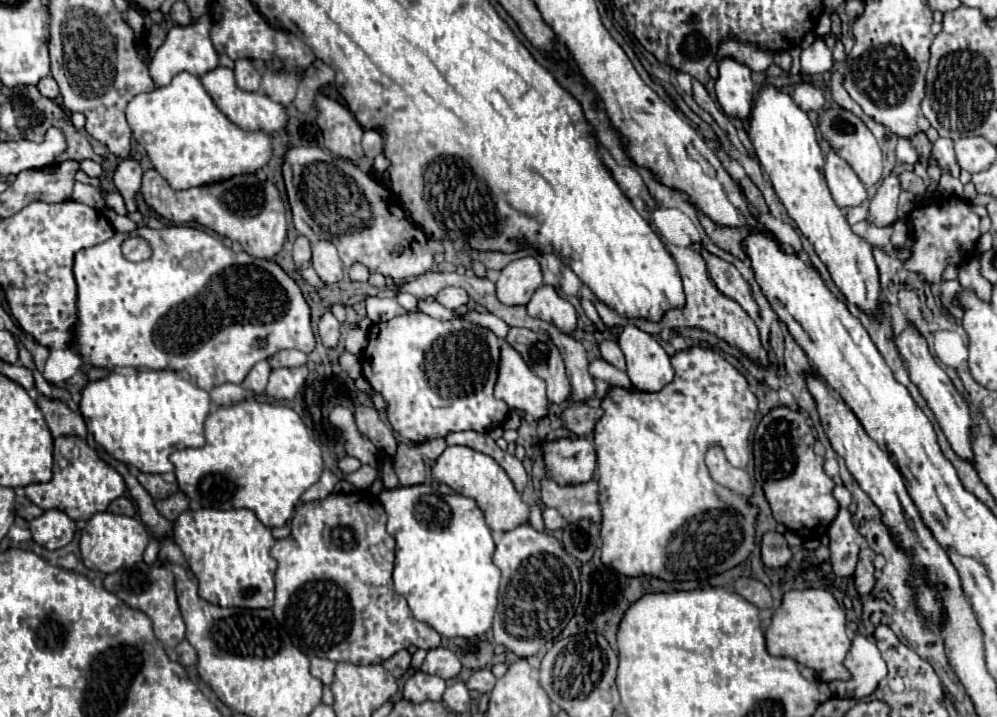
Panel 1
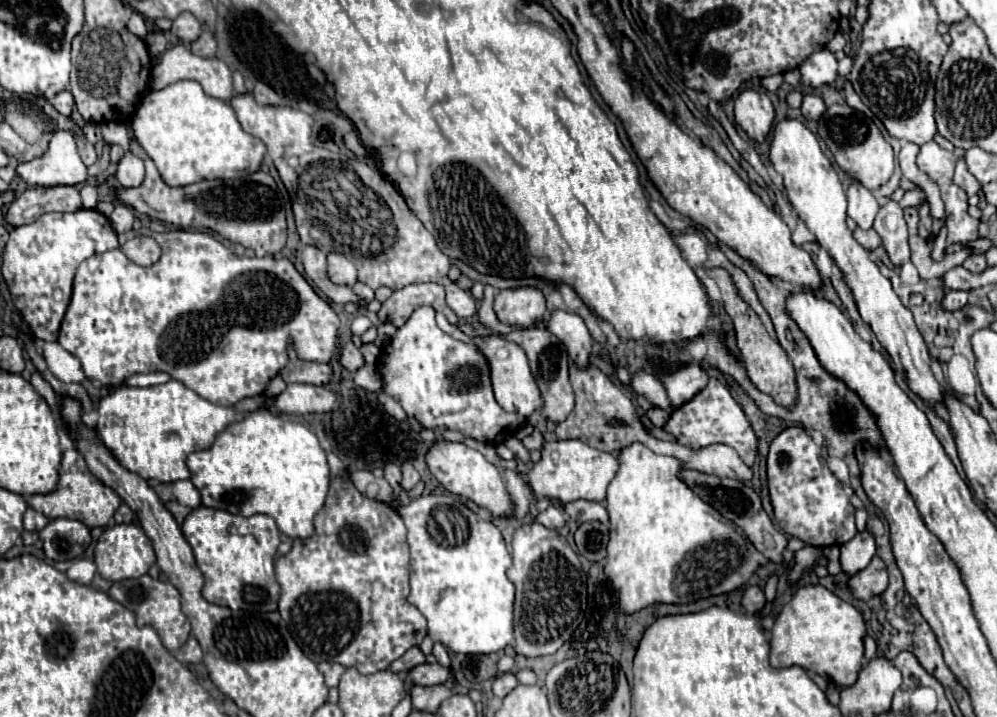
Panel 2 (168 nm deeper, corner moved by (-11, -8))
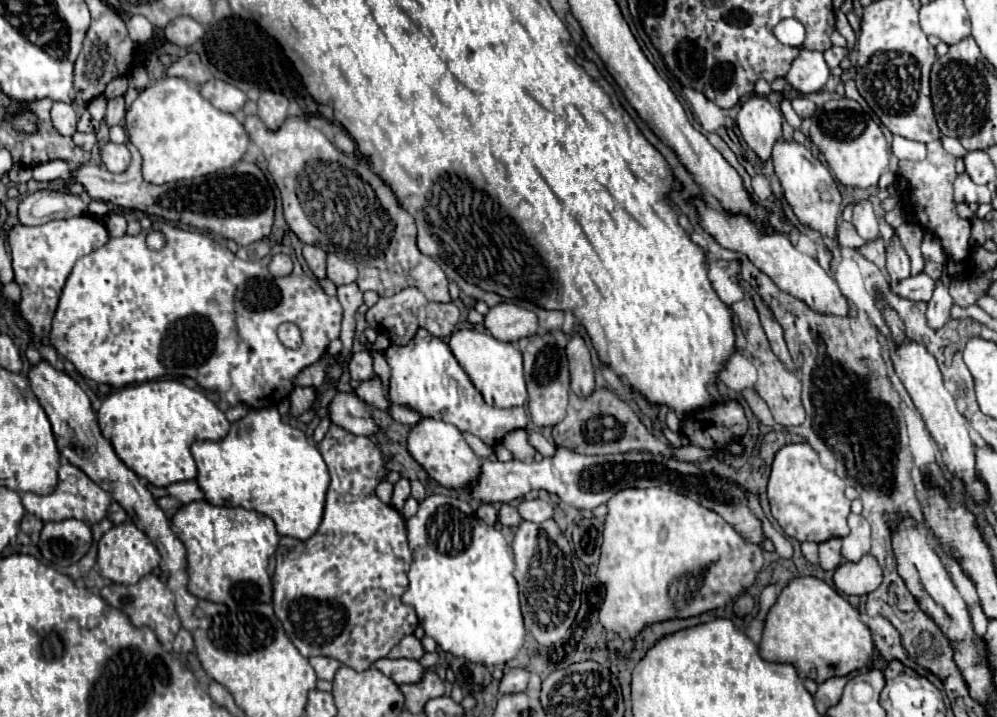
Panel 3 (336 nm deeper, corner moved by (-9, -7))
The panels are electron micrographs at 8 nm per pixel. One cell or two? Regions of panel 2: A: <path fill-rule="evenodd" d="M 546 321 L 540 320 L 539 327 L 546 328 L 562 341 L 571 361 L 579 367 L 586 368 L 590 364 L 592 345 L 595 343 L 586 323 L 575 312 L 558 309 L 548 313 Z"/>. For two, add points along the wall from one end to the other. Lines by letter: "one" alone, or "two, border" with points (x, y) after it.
A: one

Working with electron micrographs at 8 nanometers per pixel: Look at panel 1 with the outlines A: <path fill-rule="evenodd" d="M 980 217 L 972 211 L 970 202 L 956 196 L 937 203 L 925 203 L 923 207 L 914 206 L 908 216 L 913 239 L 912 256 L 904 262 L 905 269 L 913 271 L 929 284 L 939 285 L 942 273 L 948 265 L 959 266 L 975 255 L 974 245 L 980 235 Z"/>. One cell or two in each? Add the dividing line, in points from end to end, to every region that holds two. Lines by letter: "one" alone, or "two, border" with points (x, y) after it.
A: one

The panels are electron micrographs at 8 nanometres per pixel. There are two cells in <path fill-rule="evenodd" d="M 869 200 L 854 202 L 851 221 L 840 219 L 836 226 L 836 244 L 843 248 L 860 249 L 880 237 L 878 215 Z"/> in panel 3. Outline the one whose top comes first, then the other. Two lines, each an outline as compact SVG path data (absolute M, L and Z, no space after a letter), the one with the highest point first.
M869 200L854 202L851 224L858 231L858 235L867 242L877 240L881 235L878 229L879 217L875 212L876 209Z
M844 219L837 221L835 241L840 249L853 248L853 250L859 250L867 243L858 235L858 231L851 224L851 221L844 221Z

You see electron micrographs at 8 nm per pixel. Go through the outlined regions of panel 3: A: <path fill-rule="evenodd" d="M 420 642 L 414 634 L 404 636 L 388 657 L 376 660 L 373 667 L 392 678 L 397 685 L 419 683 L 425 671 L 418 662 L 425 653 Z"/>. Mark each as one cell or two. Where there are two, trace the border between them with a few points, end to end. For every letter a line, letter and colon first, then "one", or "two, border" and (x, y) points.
A: two, border (388, 657), (409, 658), (417, 661)

